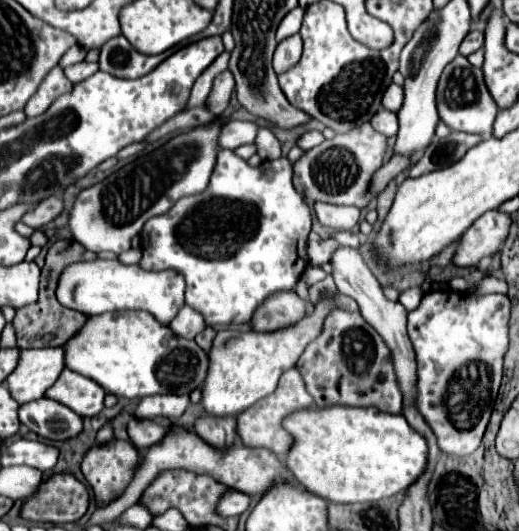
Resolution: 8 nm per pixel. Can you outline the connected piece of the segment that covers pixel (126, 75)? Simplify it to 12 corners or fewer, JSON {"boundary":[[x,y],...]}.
{"boundary":[[123,37],[101,49],[99,69],[123,79],[139,79],[169,53],[143,55]]}

